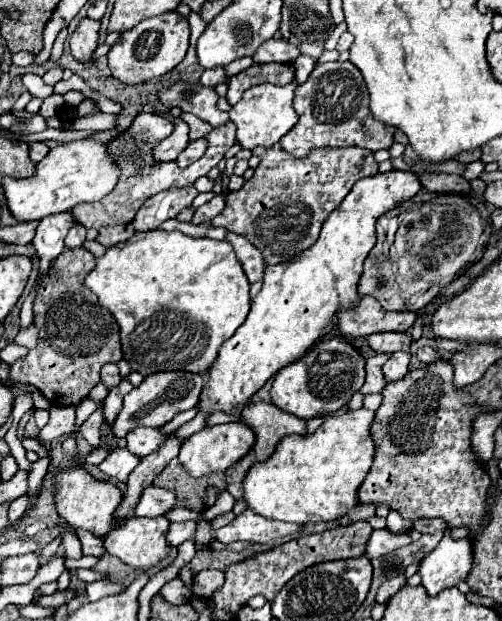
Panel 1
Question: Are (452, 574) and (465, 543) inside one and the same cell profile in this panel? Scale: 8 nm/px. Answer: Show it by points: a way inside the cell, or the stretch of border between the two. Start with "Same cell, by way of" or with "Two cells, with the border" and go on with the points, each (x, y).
Same cell, by way of (448, 558)

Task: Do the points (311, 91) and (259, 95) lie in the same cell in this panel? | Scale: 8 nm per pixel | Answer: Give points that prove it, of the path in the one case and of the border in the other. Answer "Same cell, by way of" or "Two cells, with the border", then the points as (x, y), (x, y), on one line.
Two cells, with the border (279, 143), (295, 127), (296, 122), (299, 120), (298, 114), (296, 114), (293, 107), (297, 85)

